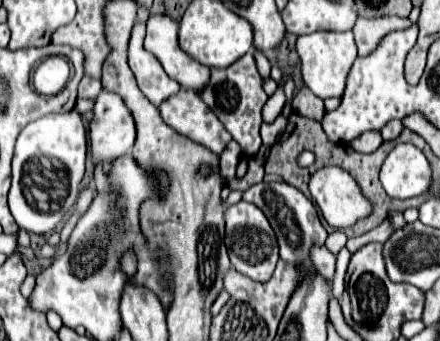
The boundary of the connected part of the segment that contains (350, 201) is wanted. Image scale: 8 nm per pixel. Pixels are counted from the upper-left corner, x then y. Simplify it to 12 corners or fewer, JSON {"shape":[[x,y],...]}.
{"shape":[[324,166],[310,194],[332,228],[350,228],[372,212],[345,170]]}

